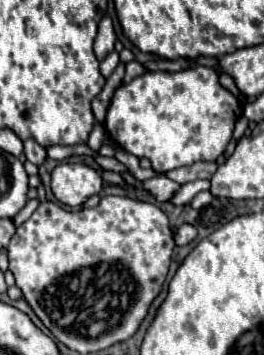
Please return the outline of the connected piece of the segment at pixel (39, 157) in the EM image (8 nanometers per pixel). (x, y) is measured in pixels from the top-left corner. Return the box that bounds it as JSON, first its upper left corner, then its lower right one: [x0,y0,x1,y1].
[24,138,46,166]

